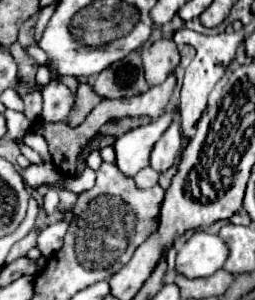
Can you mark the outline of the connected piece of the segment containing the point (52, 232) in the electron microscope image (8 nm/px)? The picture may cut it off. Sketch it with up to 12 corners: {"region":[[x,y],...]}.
{"region":[[64,219],[44,227],[38,235],[44,257],[62,247],[68,221]]}

